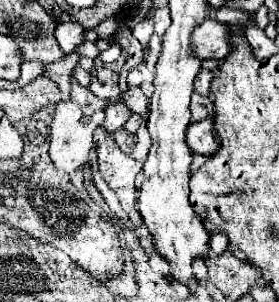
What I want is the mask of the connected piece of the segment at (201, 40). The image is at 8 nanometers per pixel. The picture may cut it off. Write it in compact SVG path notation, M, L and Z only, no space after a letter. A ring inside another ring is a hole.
M206 19L194 29L194 51L200 59L224 59L230 47L230 25Z

